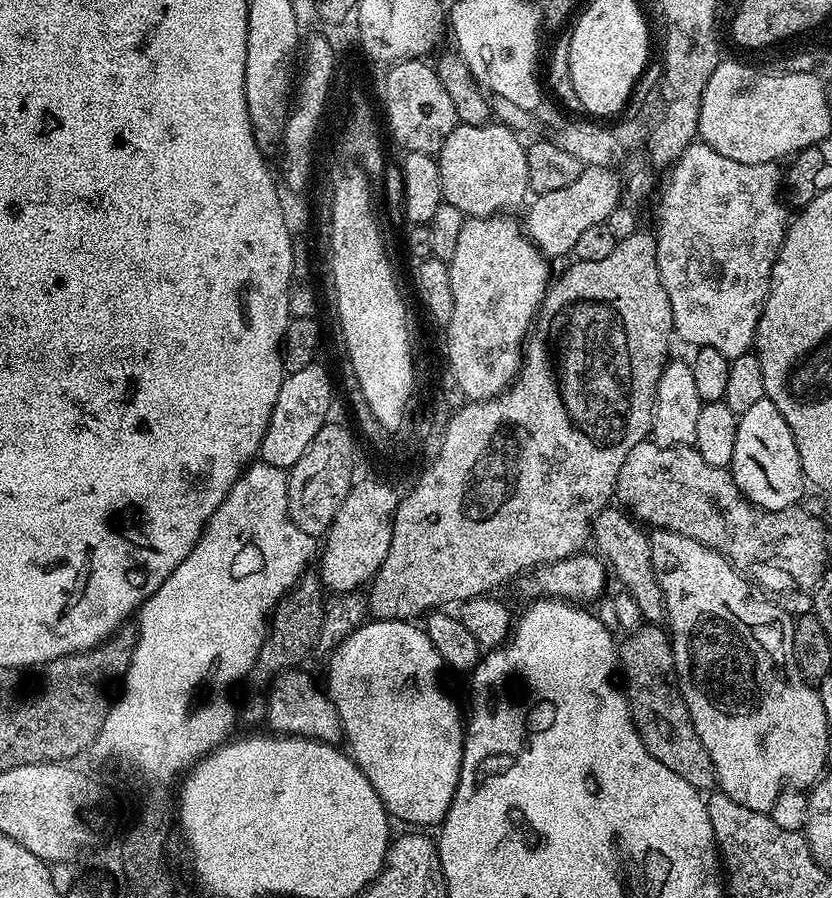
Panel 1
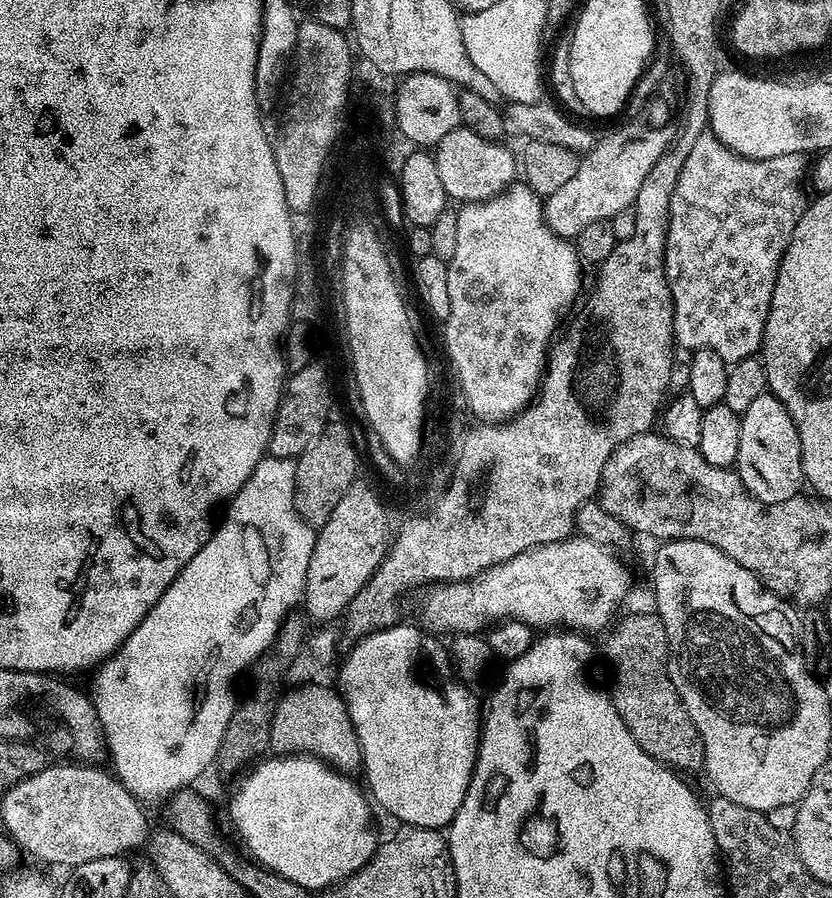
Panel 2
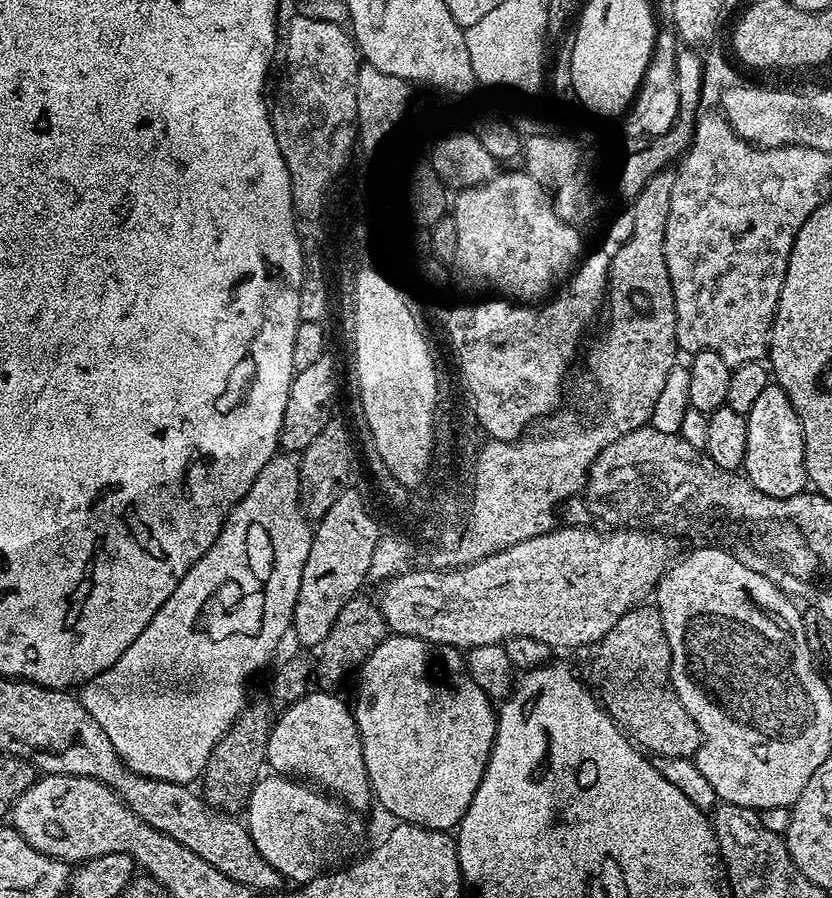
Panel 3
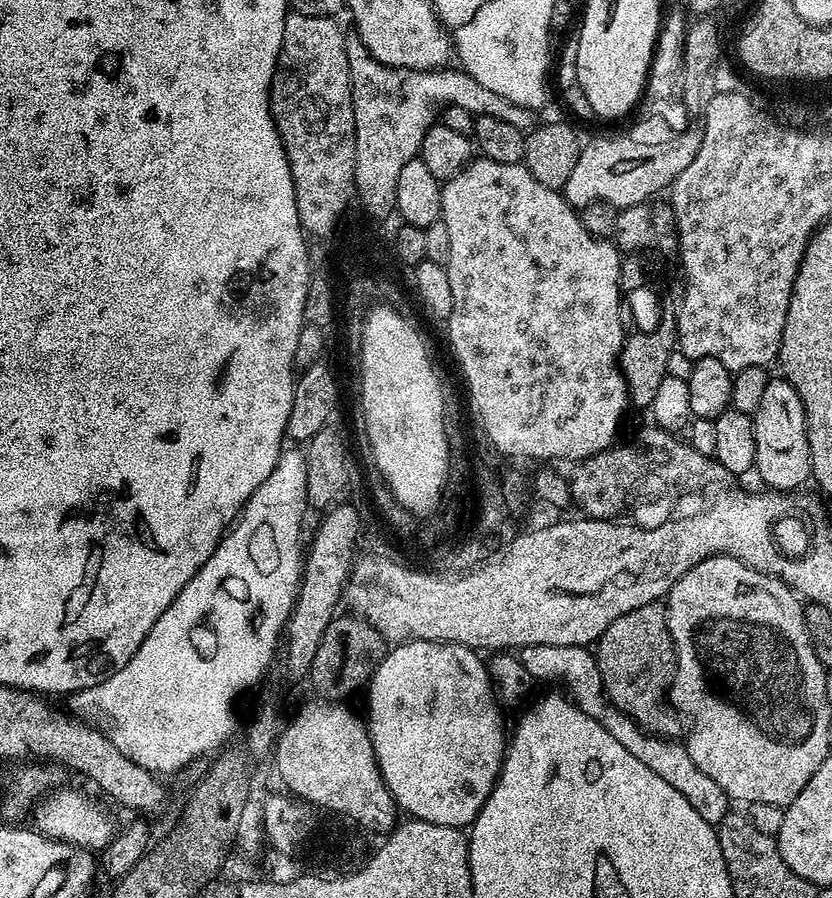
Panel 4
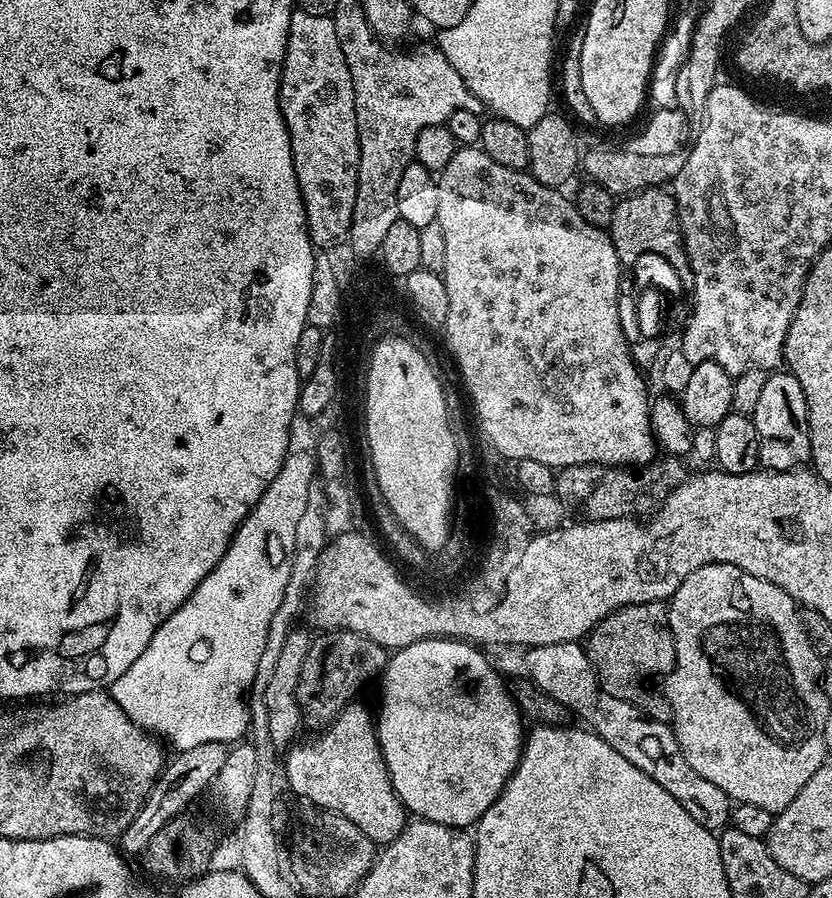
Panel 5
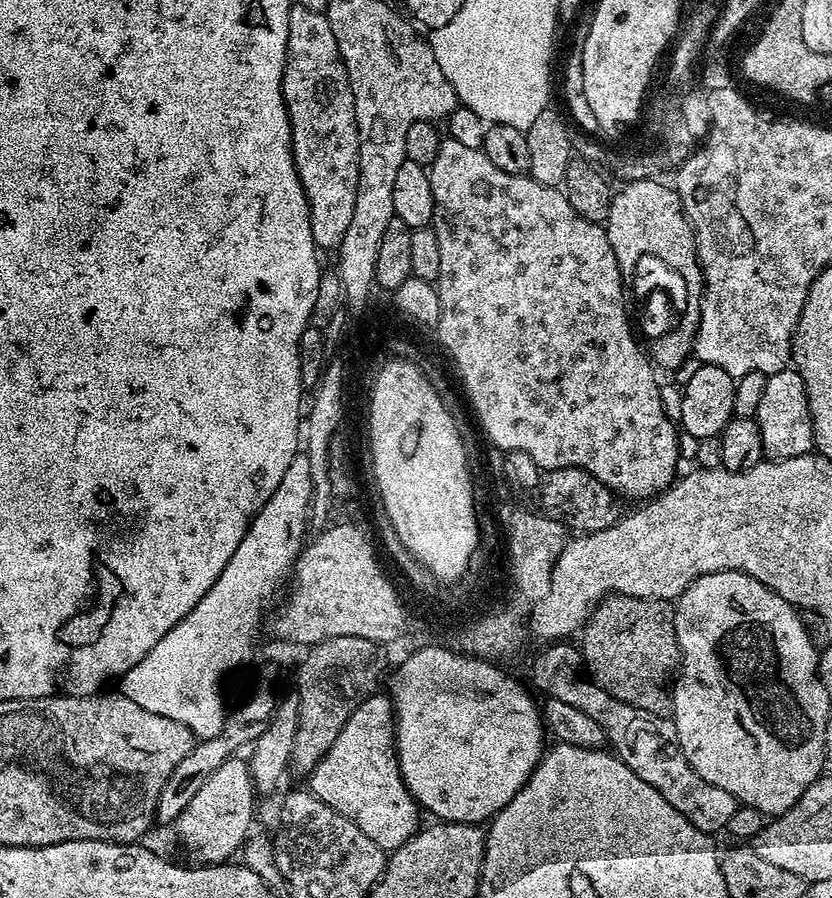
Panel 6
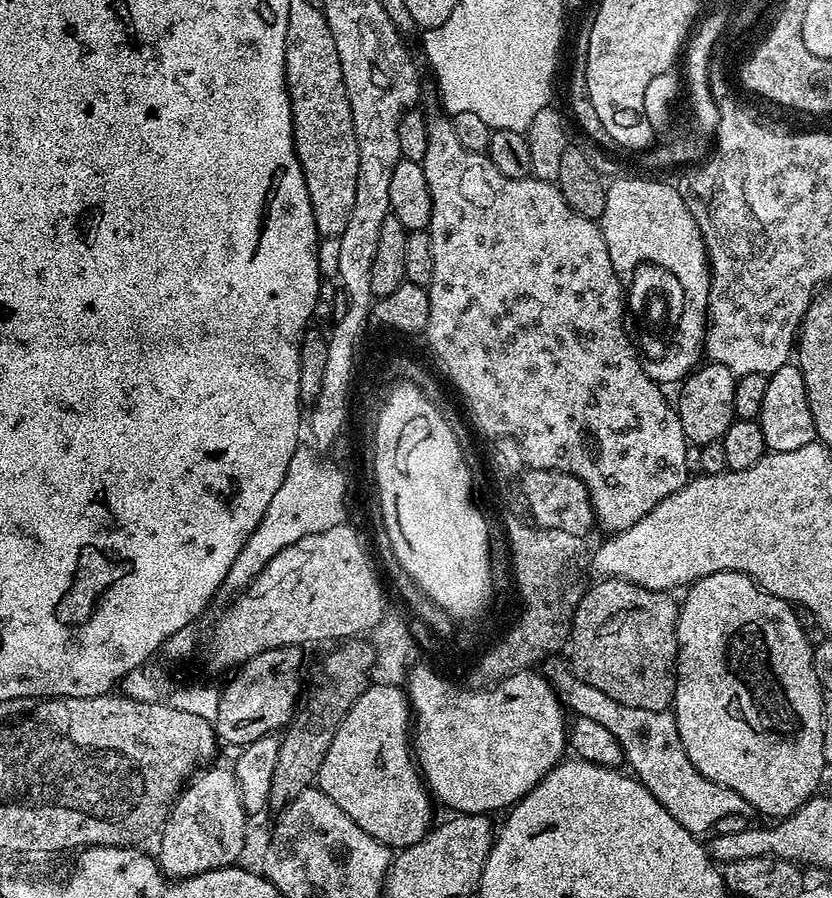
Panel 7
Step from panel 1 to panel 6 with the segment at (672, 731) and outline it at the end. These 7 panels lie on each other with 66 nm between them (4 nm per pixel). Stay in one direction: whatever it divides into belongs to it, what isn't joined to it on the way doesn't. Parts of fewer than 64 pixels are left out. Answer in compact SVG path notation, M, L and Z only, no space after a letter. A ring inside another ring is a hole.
M606 596L593 608L580 638L578 647L583 667L591 680L606 690L606 694L638 710L671 717L670 681L680 663L680 647L674 612L665 601Z

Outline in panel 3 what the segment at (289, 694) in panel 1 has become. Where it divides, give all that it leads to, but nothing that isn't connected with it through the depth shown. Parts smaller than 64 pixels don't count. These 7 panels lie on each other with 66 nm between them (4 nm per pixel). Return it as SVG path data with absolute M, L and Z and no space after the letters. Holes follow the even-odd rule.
M308 690L300 699L294 699L288 707L275 717L272 729L268 735L266 764L273 773L289 778L299 778L319 786L325 793L345 803L353 812L367 813L368 807L373 807L372 783L366 770L366 762L362 754L362 738L358 734L356 718L351 707L328 690Z

